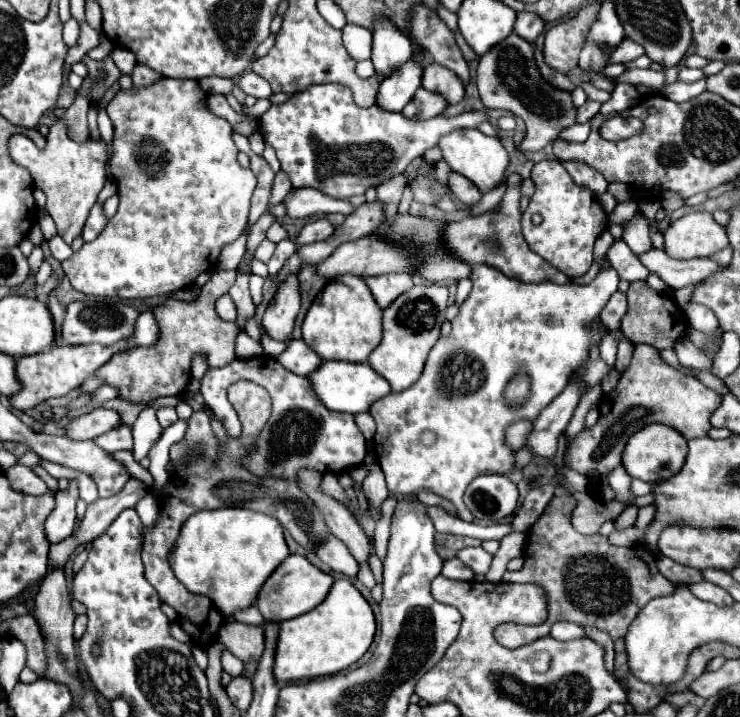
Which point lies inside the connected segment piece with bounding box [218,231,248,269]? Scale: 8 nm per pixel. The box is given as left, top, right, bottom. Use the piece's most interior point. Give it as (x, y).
(231, 254)

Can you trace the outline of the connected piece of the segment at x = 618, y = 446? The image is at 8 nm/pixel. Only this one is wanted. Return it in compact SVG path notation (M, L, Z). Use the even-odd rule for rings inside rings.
M636 345L630 367L622 373L614 391L604 393L600 399L600 417L594 427L584 429L568 447L566 461L572 469L586 475L588 471L598 471L600 479L622 463L622 451L628 437L650 423L666 423L678 427L686 439L706 437L710 431L710 415L722 403L722 397L712 389L704 387L698 379L682 375L670 367L654 347Z

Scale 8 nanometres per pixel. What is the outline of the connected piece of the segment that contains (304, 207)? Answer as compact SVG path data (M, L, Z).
M292 189L282 203L286 205L286 215L292 219L306 219L314 215L328 215L328 213L342 213L344 217L348 217L356 211L350 201L332 199L312 189Z

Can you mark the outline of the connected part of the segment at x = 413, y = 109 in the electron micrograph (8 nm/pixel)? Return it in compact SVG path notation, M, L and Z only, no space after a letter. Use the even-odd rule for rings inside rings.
M420 87L412 97L412 101L402 109L402 113L410 119L430 119L440 115L446 107L448 107L448 101L440 93Z

